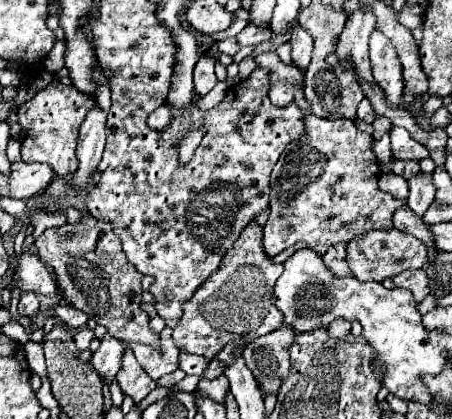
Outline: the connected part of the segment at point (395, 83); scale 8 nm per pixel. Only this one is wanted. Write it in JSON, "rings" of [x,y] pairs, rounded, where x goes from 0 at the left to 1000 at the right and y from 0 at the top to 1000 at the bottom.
{"rings":[[[836,69],[819,79],[819,150],[827,189],[854,217],[858,241],[867,251],[885,251],[894,217],[889,160],[881,160],[881,131],[872,122],[872,107]]]}

